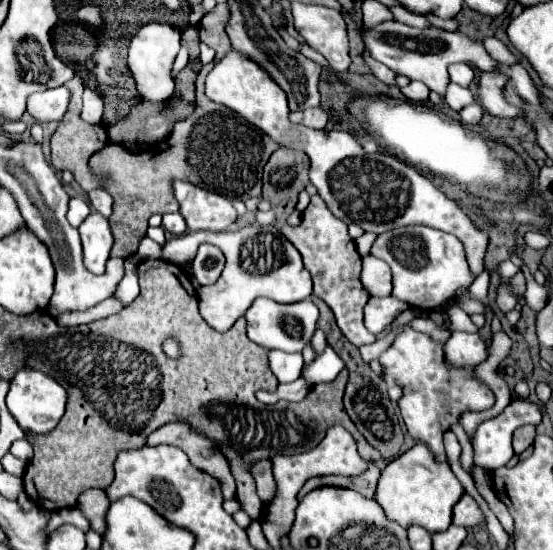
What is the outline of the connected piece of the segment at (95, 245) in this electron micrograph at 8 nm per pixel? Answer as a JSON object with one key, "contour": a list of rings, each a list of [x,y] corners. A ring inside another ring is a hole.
{"contour":[[[90,212],[78,230],[82,240],[84,266],[92,274],[102,274],[112,248],[112,232],[108,220],[98,212]]]}

